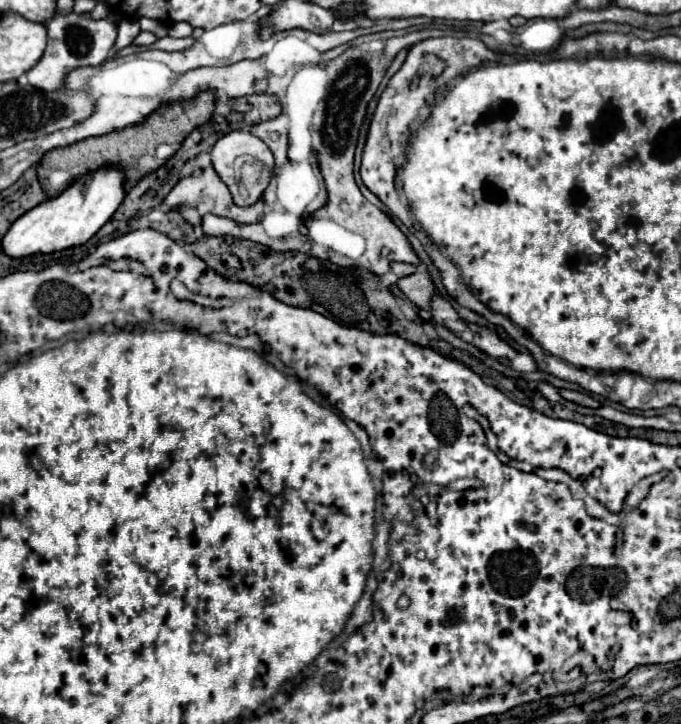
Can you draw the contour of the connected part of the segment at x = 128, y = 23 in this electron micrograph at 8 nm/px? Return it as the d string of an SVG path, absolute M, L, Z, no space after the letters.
M135 19L121 21L119 23L119 33L117 33L117 39L115 39L115 45L113 45L113 53L119 53L121 49L129 47L139 33L141 33L141 27Z

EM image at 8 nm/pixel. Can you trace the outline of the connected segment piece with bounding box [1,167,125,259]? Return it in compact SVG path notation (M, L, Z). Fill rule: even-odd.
M101 167L77 179L61 195L43 201L25 215L21 215L1 241L3 253L11 259L23 259L35 253L49 255L69 247L85 245L117 211L123 193L123 171L113 167Z

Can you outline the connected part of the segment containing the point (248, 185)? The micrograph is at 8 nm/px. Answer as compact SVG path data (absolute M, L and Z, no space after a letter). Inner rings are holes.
M233 131L231 135L219 139L211 151L211 163L221 181L229 187L233 203L237 207L255 205L263 197L275 175L275 157L271 149L249 131Z

